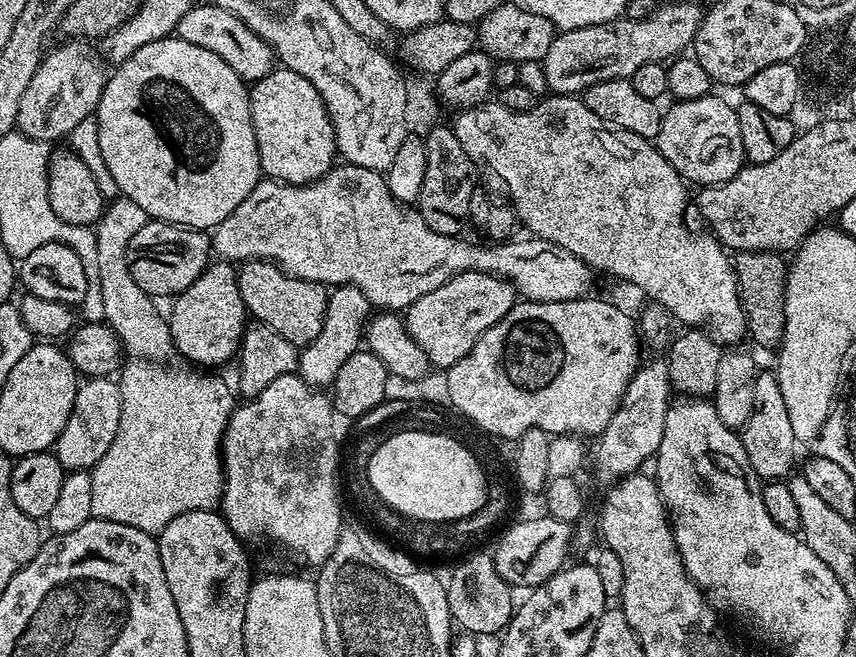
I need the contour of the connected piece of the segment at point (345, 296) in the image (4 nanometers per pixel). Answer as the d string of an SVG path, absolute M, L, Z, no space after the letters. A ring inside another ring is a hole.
M341 284L333 287L328 293L328 305L326 306L326 318L322 322L322 331L318 338L310 342L304 348L299 349L300 367L298 375L303 378L311 388L317 390L327 389L338 378L338 370L346 363L355 352L361 351L366 340L368 321L373 315L372 303L358 290L358 286Z

